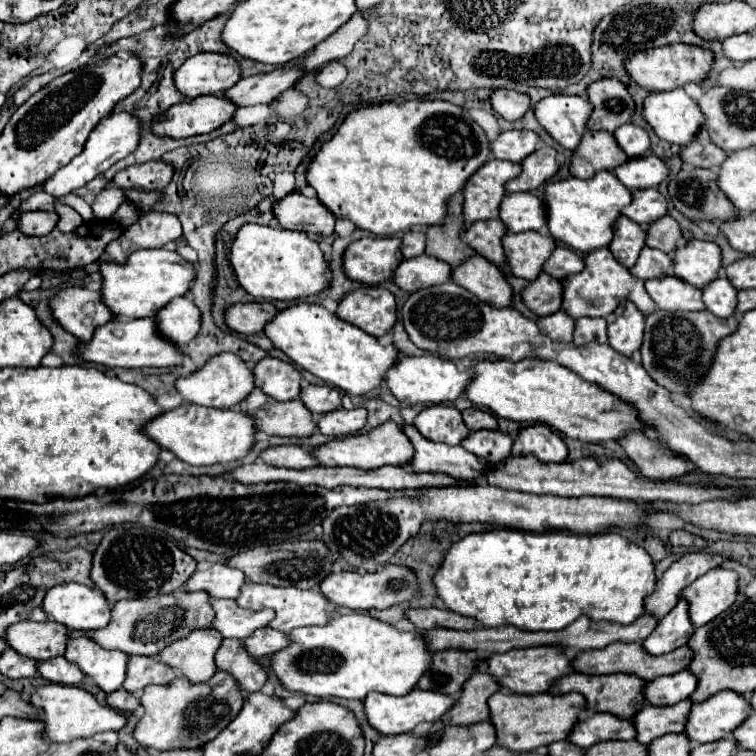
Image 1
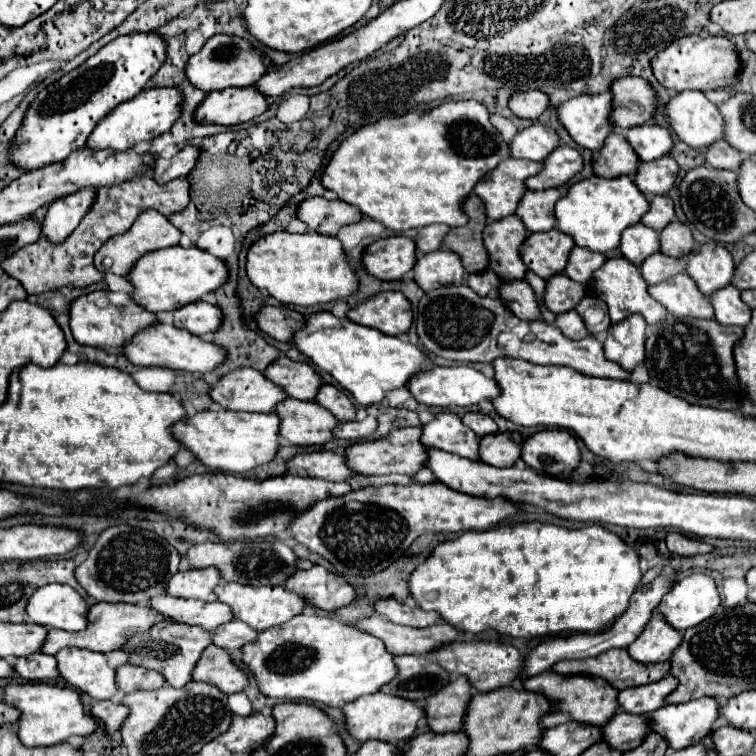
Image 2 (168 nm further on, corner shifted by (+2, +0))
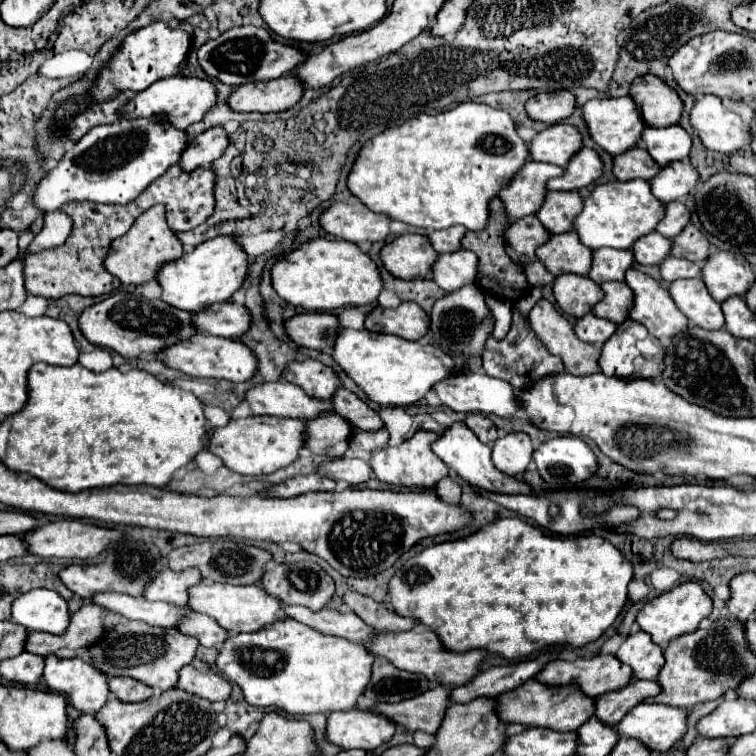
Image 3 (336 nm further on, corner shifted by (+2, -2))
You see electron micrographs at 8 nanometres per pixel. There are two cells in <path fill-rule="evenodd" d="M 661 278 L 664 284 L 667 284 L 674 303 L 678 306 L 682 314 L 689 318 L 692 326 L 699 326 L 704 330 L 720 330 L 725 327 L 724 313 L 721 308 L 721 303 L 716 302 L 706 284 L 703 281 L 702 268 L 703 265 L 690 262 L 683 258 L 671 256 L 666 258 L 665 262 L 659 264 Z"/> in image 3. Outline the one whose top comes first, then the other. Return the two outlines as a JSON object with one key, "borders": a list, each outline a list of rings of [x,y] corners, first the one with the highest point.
{"borders":[[[[674,256],[666,258],[665,262],[659,264],[659,268],[664,284],[672,283],[678,279],[703,279],[703,265],[698,265],[698,263],[690,262],[683,258]]],[[[678,279],[667,284],[674,303],[692,326],[704,330],[720,330],[725,327],[721,303],[716,302],[703,279]]]]}

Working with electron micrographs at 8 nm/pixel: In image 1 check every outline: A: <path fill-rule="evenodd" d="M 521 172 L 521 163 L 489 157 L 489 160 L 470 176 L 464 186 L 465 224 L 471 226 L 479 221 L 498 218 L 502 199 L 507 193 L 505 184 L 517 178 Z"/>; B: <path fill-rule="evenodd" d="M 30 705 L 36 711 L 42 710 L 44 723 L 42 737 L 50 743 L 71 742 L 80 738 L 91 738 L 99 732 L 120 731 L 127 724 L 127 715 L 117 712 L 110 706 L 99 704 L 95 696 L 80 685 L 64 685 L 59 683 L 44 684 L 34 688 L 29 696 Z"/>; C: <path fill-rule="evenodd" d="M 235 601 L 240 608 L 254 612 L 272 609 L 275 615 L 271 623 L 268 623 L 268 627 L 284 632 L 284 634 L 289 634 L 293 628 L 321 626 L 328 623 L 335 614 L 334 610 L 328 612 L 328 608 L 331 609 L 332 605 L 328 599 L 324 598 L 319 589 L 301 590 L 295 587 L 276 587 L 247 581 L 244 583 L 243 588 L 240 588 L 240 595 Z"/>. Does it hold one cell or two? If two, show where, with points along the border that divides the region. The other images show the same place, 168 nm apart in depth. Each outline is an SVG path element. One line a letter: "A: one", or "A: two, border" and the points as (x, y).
A: one
B: one
C: one

